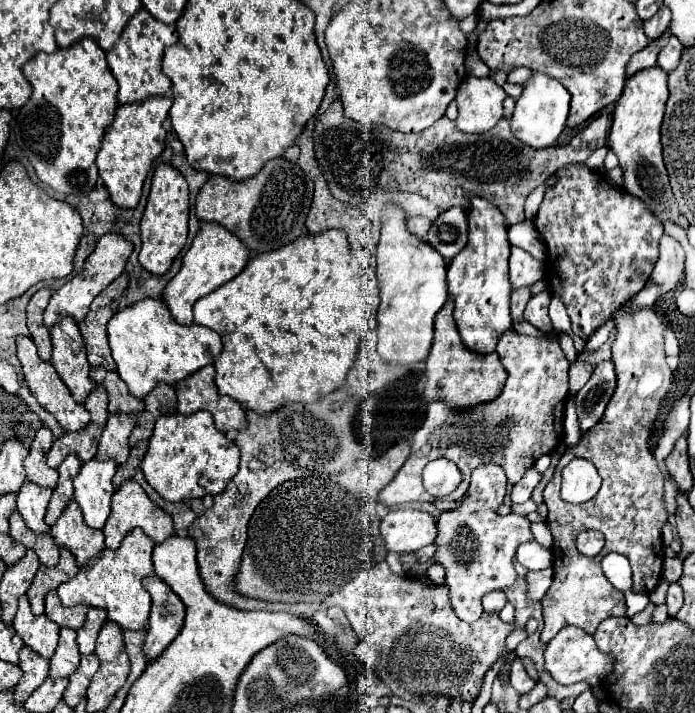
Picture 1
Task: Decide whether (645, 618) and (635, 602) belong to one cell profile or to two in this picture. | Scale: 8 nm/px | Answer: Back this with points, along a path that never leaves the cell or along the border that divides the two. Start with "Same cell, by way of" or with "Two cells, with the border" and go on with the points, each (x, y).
Two cells, with the border (630, 618), (640, 613), (641, 611), (644, 611), (649, 602)

